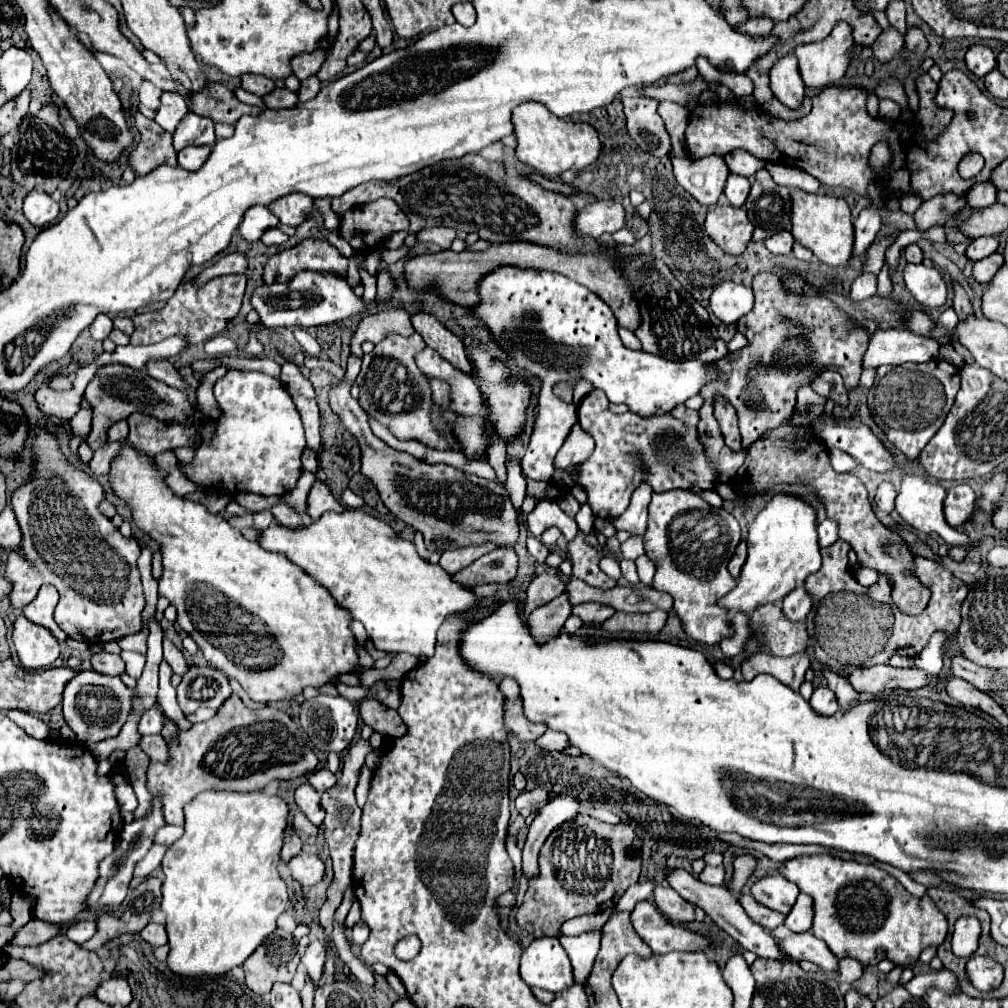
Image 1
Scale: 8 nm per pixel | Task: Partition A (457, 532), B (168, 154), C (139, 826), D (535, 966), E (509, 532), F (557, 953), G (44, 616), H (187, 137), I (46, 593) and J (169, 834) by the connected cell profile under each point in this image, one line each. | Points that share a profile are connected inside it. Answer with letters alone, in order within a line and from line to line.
A E
B
C
D F
G I
H
J

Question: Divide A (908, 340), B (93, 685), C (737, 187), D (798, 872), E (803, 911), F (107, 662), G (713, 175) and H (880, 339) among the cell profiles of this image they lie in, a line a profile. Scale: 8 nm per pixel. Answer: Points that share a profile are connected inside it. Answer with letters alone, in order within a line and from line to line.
A H
B
C
D
E
F
G

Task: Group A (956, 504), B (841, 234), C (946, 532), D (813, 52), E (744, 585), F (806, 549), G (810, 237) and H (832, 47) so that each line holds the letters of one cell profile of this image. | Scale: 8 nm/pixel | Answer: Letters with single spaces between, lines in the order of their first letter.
A
B G
C
D H
E F

